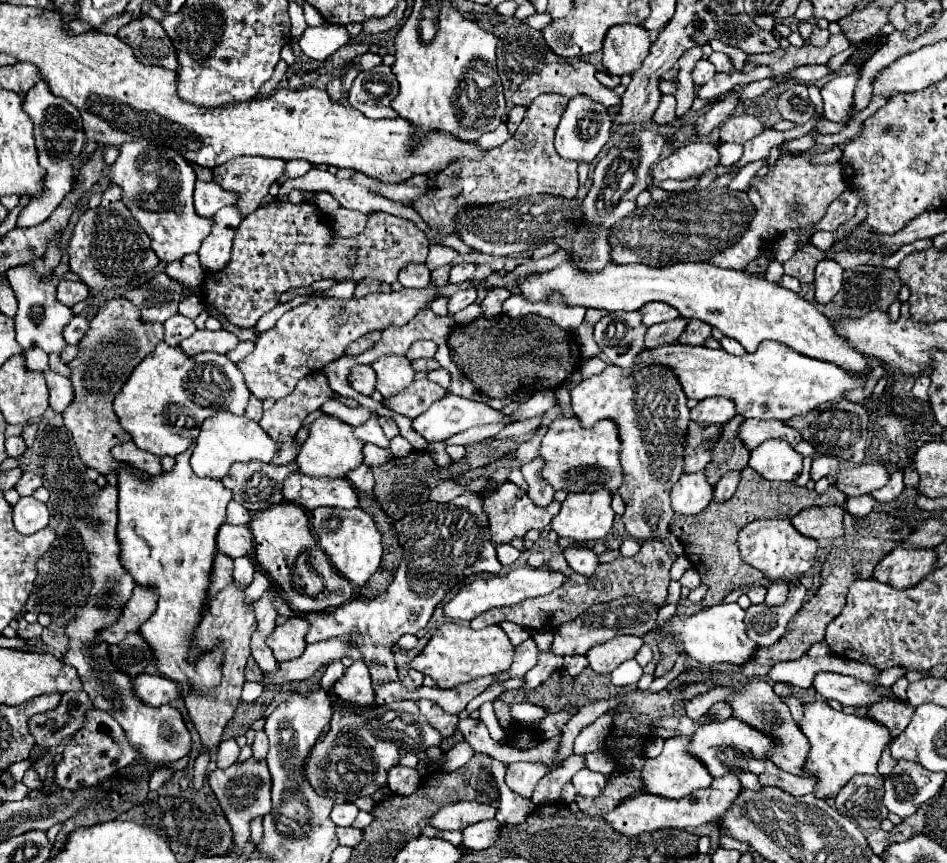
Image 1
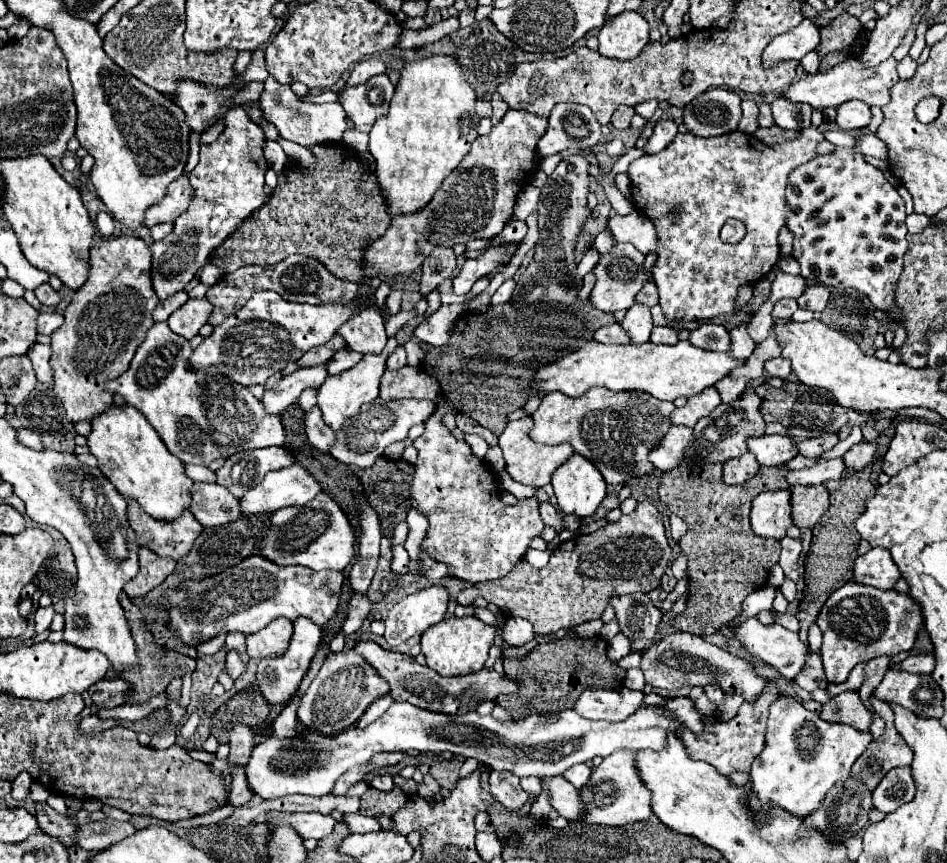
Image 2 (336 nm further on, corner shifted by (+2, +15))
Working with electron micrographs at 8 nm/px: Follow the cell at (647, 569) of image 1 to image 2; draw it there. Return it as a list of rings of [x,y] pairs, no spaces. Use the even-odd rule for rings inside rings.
[[[649,501],[637,503],[635,511],[629,515],[621,515],[617,523],[609,523],[595,533],[589,535],[577,535],[565,543],[561,543],[553,553],[549,563],[543,569],[531,567],[527,561],[519,561],[515,569],[495,581],[485,581],[485,583],[475,583],[469,589],[463,589],[457,597],[459,605],[471,605],[477,597],[487,599],[489,603],[495,603],[503,615],[507,617],[523,617],[533,623],[535,633],[539,635],[549,635],[557,633],[561,627],[571,627],[571,625],[581,625],[591,619],[599,619],[607,607],[607,601],[615,595],[627,595],[627,593],[649,593],[661,585],[661,577],[665,575],[667,565],[671,563],[671,547],[665,537],[665,527],[663,527],[663,517],[657,511],[657,507]]]

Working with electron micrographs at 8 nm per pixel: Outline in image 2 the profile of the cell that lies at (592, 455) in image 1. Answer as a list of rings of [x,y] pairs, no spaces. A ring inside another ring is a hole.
[[[523,417],[519,421],[511,421],[507,423],[505,431],[499,435],[499,447],[503,449],[503,459],[505,459],[505,471],[511,475],[513,481],[523,483],[523,485],[531,485],[531,487],[543,487],[551,481],[551,473],[563,465],[569,455],[573,455],[571,445],[541,445],[529,439],[527,431],[533,427],[533,419],[531,417]]]

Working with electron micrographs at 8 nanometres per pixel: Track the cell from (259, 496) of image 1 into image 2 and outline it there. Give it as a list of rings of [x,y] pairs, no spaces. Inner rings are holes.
[[[283,447],[245,449],[229,457],[225,465],[215,471],[215,475],[219,485],[229,489],[235,497],[241,497],[269,471],[285,469],[289,465],[293,465],[293,457]]]

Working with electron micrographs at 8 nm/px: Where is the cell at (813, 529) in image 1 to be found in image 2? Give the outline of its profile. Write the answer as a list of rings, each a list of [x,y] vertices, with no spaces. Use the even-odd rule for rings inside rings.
[[[825,485],[813,487],[791,487],[791,505],[793,505],[793,523],[797,527],[815,527],[821,515],[829,507],[829,491]]]

